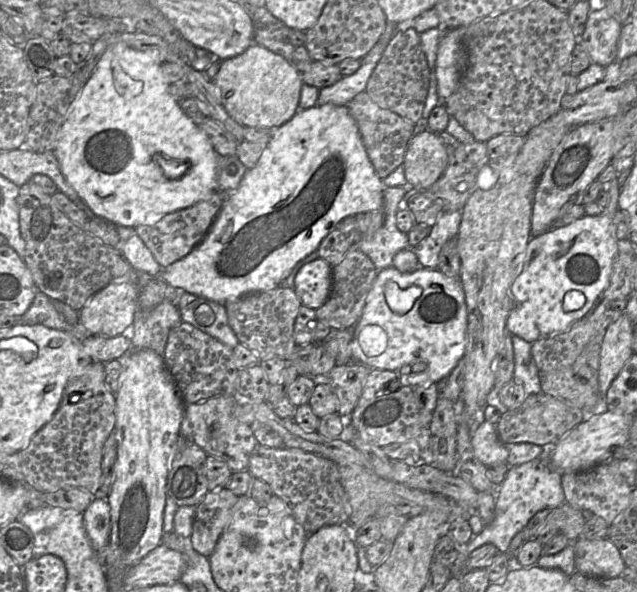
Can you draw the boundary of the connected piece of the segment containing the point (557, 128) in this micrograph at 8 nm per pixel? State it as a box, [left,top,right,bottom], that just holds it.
[457,110,573,421]

